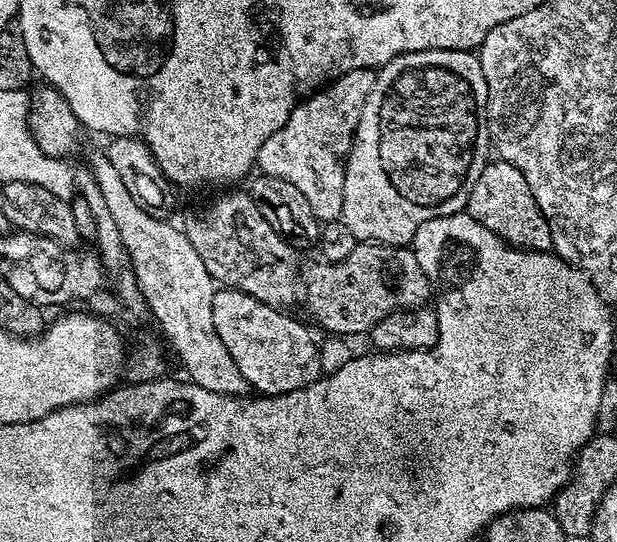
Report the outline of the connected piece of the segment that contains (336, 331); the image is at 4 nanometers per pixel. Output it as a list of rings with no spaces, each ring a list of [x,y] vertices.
[[[356,243],[353,252],[341,263],[318,263],[302,270],[301,293],[307,296],[307,313],[320,325],[327,335],[352,335],[351,333],[370,334],[371,329],[385,315],[395,309],[417,309],[426,306],[433,297],[433,281],[428,273],[421,271],[414,248]]]

